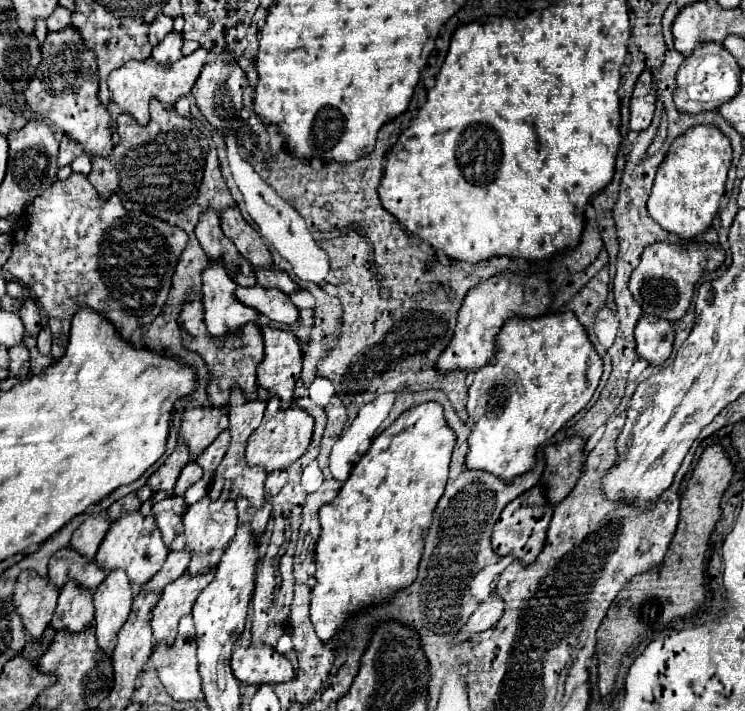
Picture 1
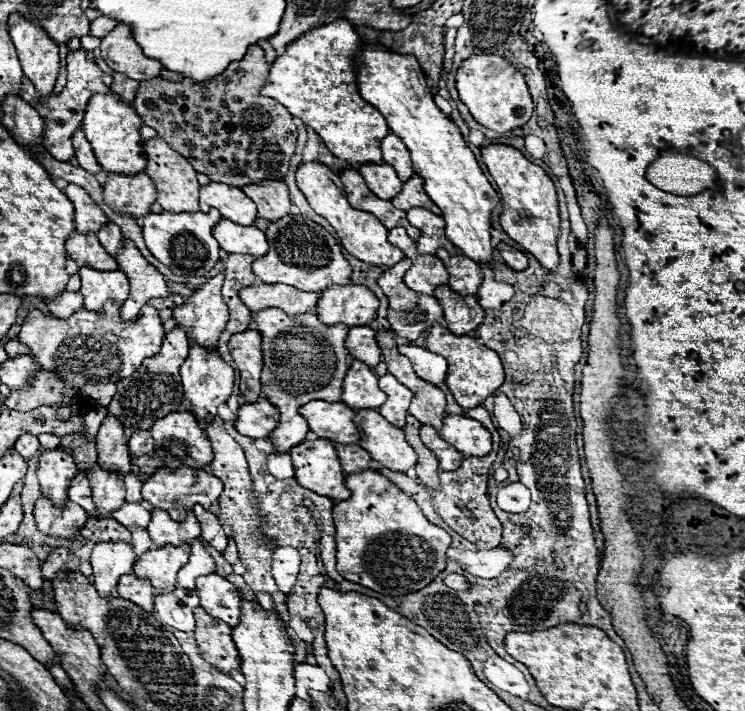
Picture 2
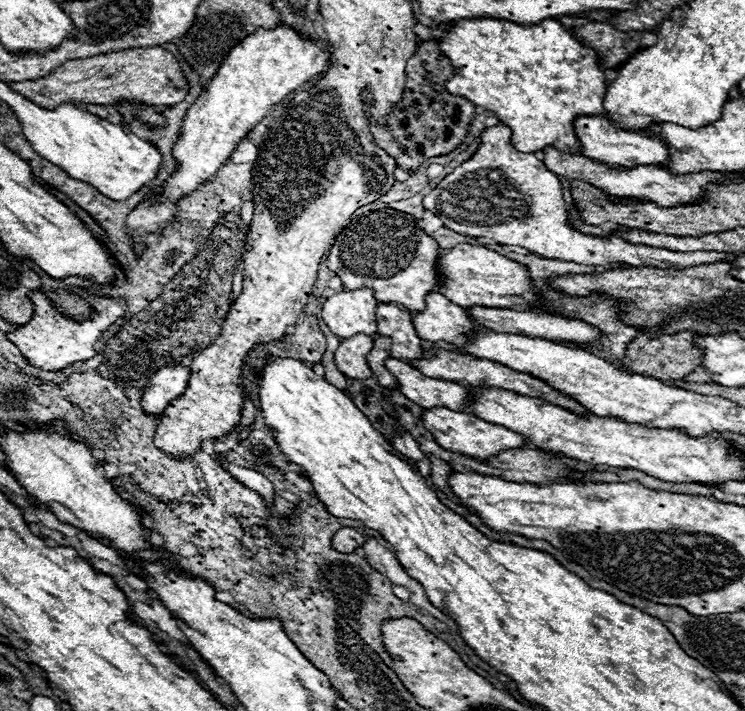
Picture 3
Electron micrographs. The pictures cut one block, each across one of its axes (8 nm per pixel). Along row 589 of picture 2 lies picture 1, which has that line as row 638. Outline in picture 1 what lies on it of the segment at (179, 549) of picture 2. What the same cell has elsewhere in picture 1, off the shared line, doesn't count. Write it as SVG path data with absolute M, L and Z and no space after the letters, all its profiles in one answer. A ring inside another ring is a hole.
M214 570L206 572L204 576L180 576L180 580L174 580L160 592L158 604L152 608L152 632L156 640L166 640L168 646L172 646L174 636L178 632L178 622L182 616L192 612L192 604L196 602L196 596L202 588L206 588L212 582Z

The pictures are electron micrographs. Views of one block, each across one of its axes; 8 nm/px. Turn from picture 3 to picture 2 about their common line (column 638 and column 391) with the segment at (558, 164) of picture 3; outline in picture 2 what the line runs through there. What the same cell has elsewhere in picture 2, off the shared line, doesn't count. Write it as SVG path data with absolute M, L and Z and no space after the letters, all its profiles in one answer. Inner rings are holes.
M364 164L358 170L364 174L368 188L382 200L392 200L402 190L402 180L396 176L390 164Z

